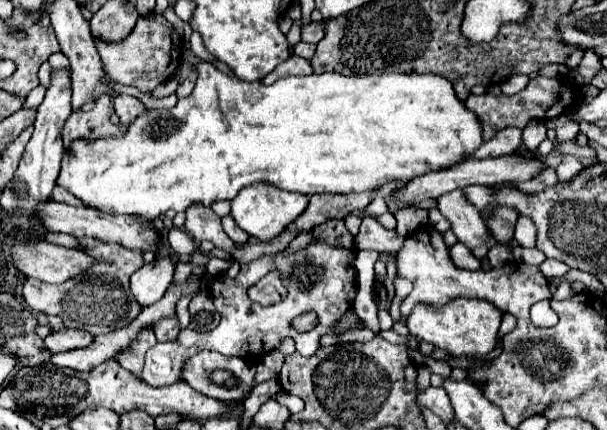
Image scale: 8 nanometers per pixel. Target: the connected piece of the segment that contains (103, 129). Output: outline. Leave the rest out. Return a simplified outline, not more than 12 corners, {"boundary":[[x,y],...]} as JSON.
{"boundary":[[100,97],[94,109],[74,111],[64,125],[65,148],[76,139],[120,137],[110,123],[112,99]]}

